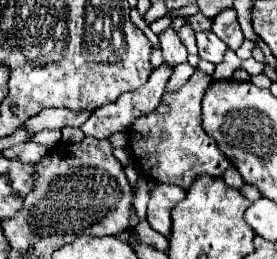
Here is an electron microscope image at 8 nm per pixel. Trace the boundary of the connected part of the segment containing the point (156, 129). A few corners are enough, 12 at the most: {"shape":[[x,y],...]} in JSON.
{"shape":[[196,69],[130,125],[148,179],[188,189],[230,167],[200,125]]}

